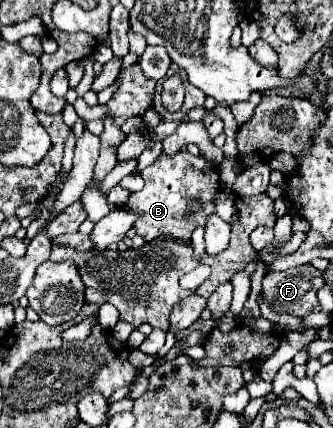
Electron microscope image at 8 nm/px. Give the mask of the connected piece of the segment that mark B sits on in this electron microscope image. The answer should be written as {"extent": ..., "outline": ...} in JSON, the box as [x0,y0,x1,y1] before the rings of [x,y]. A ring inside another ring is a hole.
{"extent":[126,151,222,245],"outline":[[[180,151],[172,157],[160,155],[140,175],[146,185],[140,193],[132,193],[126,203],[126,209],[138,215],[138,221],[134,225],[138,235],[144,237],[144,241],[152,241],[156,237],[174,237],[178,241],[184,241],[186,245],[190,244],[192,231],[198,225],[204,227],[208,215],[216,213],[216,193],[222,191],[216,165],[210,165],[204,157],[194,157],[188,151]],[[192,199],[198,199],[204,205],[204,211],[186,219],[184,211]]]}

